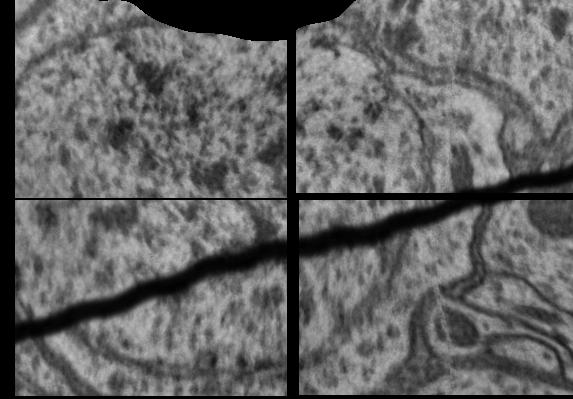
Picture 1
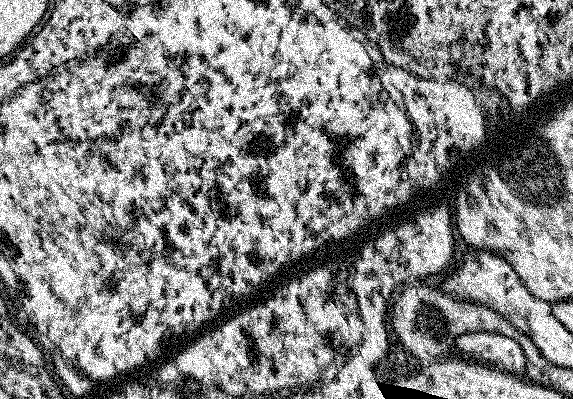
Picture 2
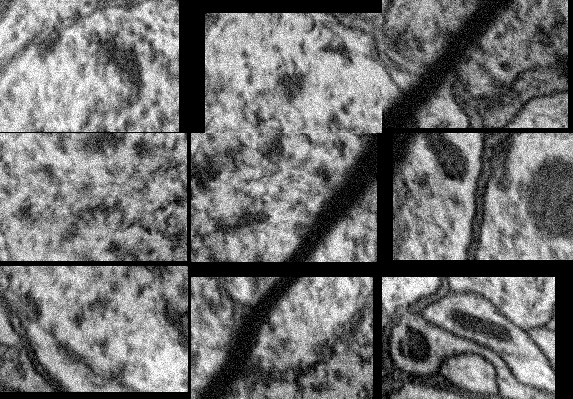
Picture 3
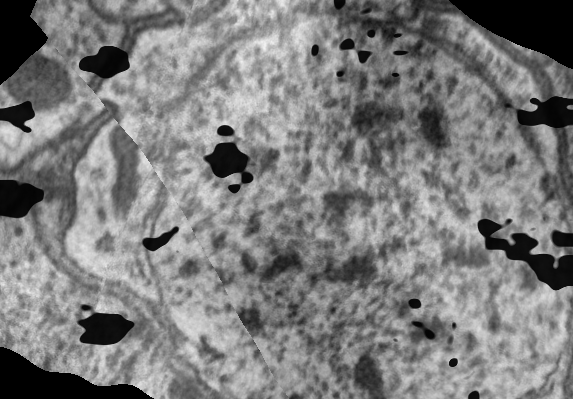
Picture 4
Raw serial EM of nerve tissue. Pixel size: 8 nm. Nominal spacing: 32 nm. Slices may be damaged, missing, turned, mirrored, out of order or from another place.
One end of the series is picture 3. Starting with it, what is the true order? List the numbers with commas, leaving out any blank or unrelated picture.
3, 4, 1, 2

